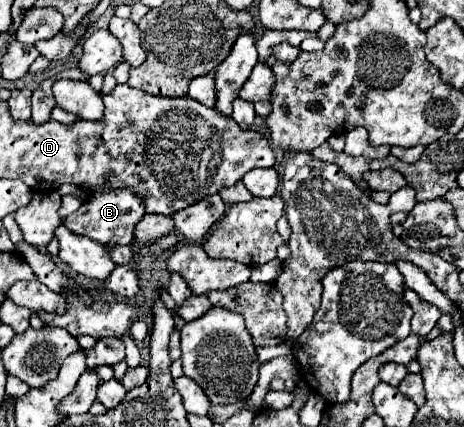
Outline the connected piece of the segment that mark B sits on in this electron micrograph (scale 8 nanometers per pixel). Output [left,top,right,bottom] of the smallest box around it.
[65,188,145,246]

